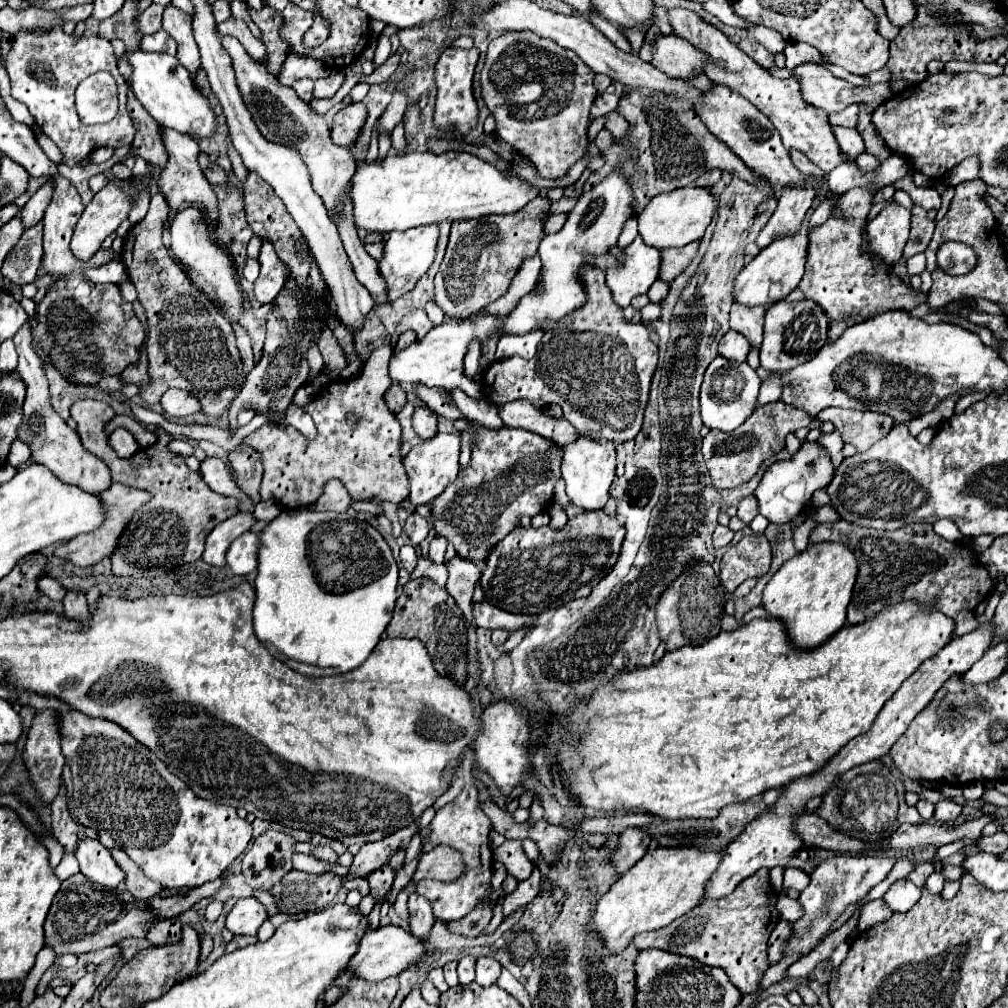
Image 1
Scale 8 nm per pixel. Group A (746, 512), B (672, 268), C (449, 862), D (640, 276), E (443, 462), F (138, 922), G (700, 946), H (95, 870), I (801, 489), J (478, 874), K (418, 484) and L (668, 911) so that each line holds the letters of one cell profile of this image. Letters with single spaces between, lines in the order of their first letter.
A
B
C
D
E K
F
G
H
I
J
L

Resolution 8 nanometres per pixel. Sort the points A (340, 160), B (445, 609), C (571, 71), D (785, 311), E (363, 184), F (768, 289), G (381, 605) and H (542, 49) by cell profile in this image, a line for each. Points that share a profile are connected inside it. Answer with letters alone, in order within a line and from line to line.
A
B
C H
D
E
F
G

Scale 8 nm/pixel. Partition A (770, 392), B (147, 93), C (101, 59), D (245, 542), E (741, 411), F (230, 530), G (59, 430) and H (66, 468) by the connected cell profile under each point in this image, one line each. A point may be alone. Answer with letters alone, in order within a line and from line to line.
A
B
C
D
E
F
G H

